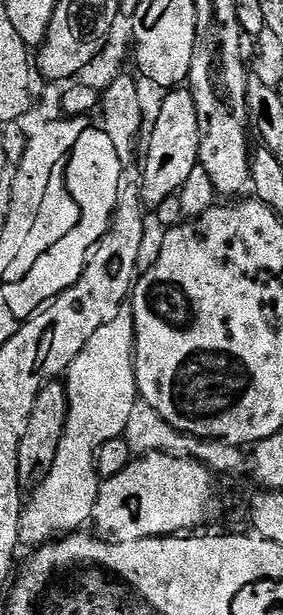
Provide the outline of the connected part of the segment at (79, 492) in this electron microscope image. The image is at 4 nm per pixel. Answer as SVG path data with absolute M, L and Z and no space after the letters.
M121 312L105 320L86 340L82 352L70 364L66 375L68 394L68 415L62 432L58 454L54 459L49 474L42 480L40 486L27 495L20 512L20 540L28 548L39 548L45 542L65 537L85 529L84 525L92 522L94 504L98 500L100 483L102 481L96 469L96 456L100 453L102 444L121 437L126 428L126 420L130 420L130 412L138 401L136 389L136 333L132 323L132 315Z

